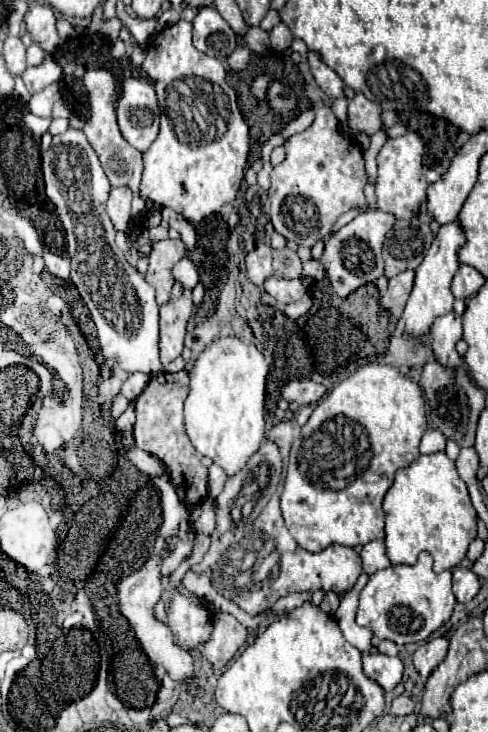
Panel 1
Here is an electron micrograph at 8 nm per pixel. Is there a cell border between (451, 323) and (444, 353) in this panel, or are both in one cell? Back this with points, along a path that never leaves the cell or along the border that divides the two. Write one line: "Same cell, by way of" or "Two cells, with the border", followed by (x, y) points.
Same cell, by way of (448, 337)

